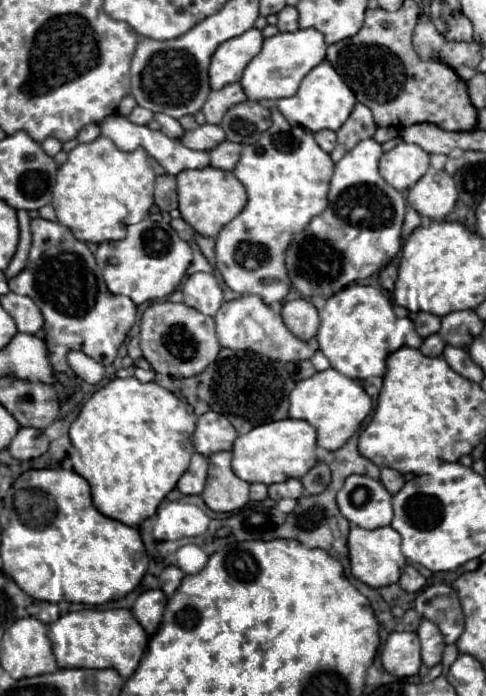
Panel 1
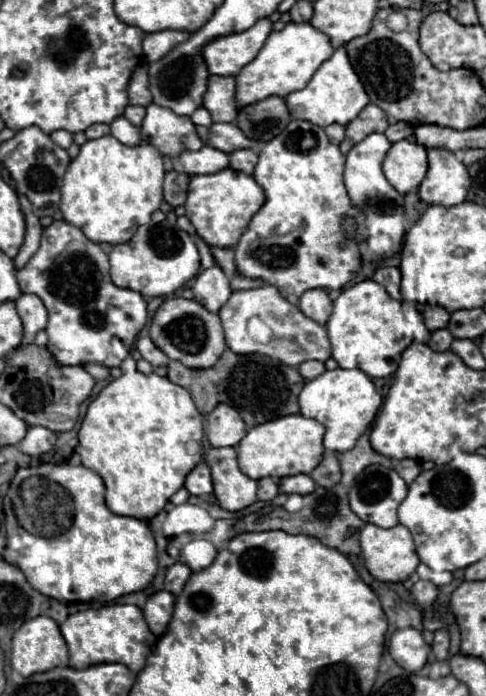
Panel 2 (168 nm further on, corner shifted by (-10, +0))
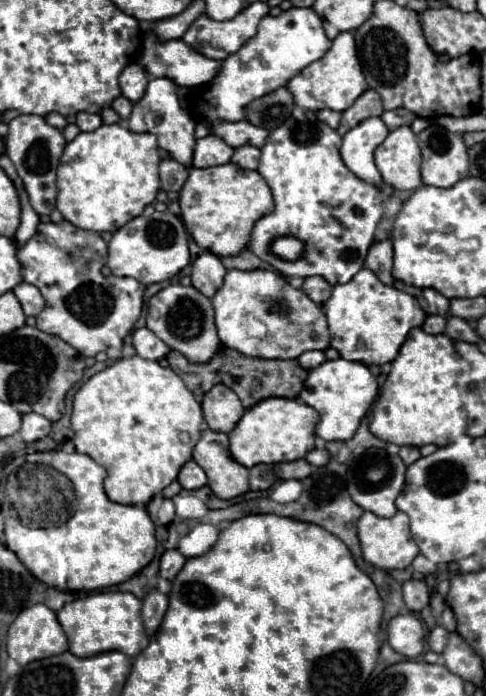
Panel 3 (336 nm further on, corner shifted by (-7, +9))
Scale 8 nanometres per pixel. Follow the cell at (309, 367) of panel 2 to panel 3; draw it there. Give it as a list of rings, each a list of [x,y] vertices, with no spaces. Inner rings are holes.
[[[310,350],[310,352],[304,352],[304,354],[298,356],[300,366],[306,368],[306,370],[320,366],[324,360],[326,360],[326,356],[324,356],[324,352],[320,352],[320,350]]]

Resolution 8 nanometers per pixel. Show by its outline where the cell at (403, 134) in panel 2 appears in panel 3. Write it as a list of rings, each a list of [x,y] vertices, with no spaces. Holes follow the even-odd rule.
[[[396,108],[396,110],[392,110],[392,112],[384,112],[382,114],[382,120],[384,120],[384,124],[390,128],[390,130],[396,130],[396,128],[400,128],[400,126],[410,126],[412,122],[414,122],[414,114],[412,112],[408,112],[406,108]]]

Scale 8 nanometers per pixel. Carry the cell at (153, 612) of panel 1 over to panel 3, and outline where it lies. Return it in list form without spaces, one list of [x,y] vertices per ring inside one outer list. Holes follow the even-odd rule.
[[[152,588],[146,594],[146,598],[142,600],[142,620],[144,620],[144,628],[150,636],[154,636],[156,630],[160,628],[166,610],[168,610],[168,596],[162,590]]]

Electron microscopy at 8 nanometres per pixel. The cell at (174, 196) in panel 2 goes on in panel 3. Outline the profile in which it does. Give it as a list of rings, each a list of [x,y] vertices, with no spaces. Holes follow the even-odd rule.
[[[172,158],[160,162],[160,180],[162,180],[162,188],[166,192],[170,192],[170,190],[180,192],[186,178],[188,178],[188,168],[184,164],[180,164]]]

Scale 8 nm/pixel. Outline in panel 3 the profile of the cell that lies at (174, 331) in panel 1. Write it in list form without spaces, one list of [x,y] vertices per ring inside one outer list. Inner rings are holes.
[[[170,284],[148,302],[146,326],[172,350],[178,350],[192,362],[208,362],[220,348],[220,338],[214,324],[214,308],[210,298],[196,292],[192,286]]]

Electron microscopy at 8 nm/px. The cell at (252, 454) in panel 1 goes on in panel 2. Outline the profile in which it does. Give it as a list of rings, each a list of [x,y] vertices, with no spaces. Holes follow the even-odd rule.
[[[301,413],[277,417],[275,421],[265,421],[247,431],[247,435],[237,445],[239,469],[251,479],[263,477],[287,477],[299,473],[311,473],[323,457],[323,425],[315,419],[307,419]]]

